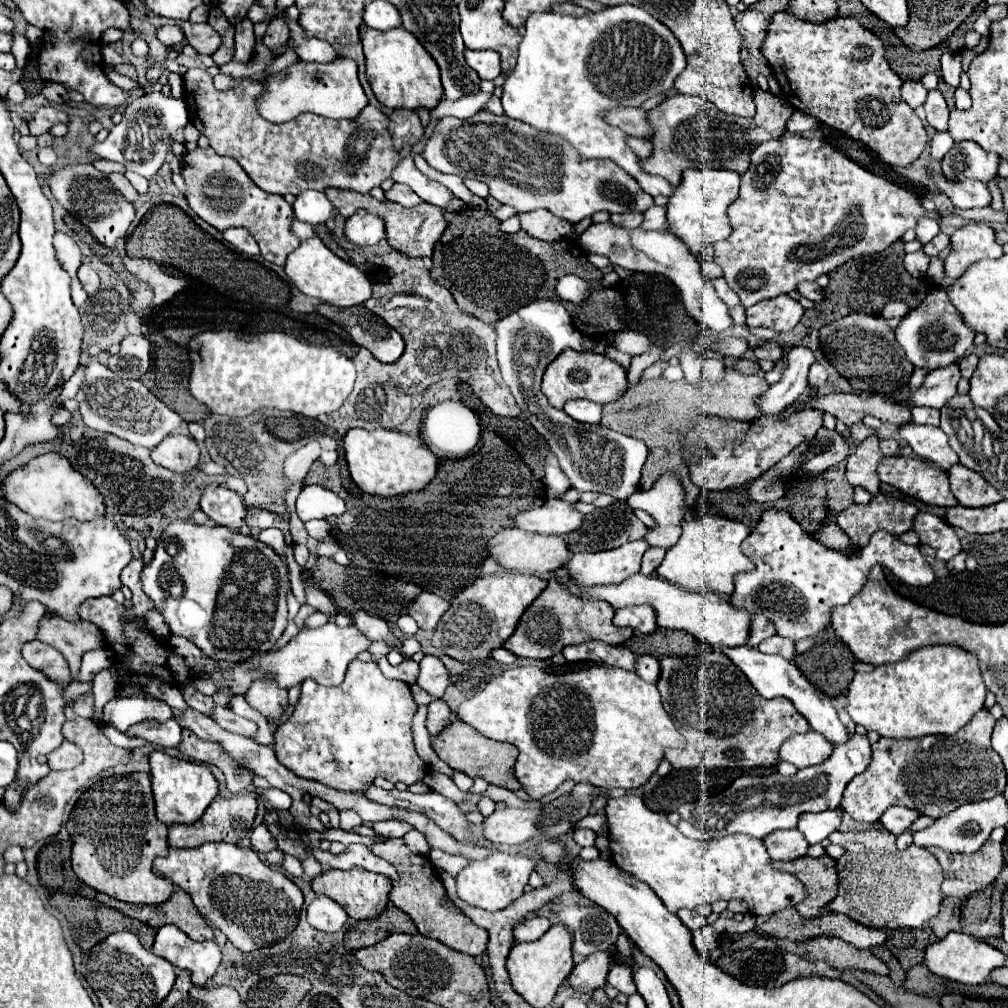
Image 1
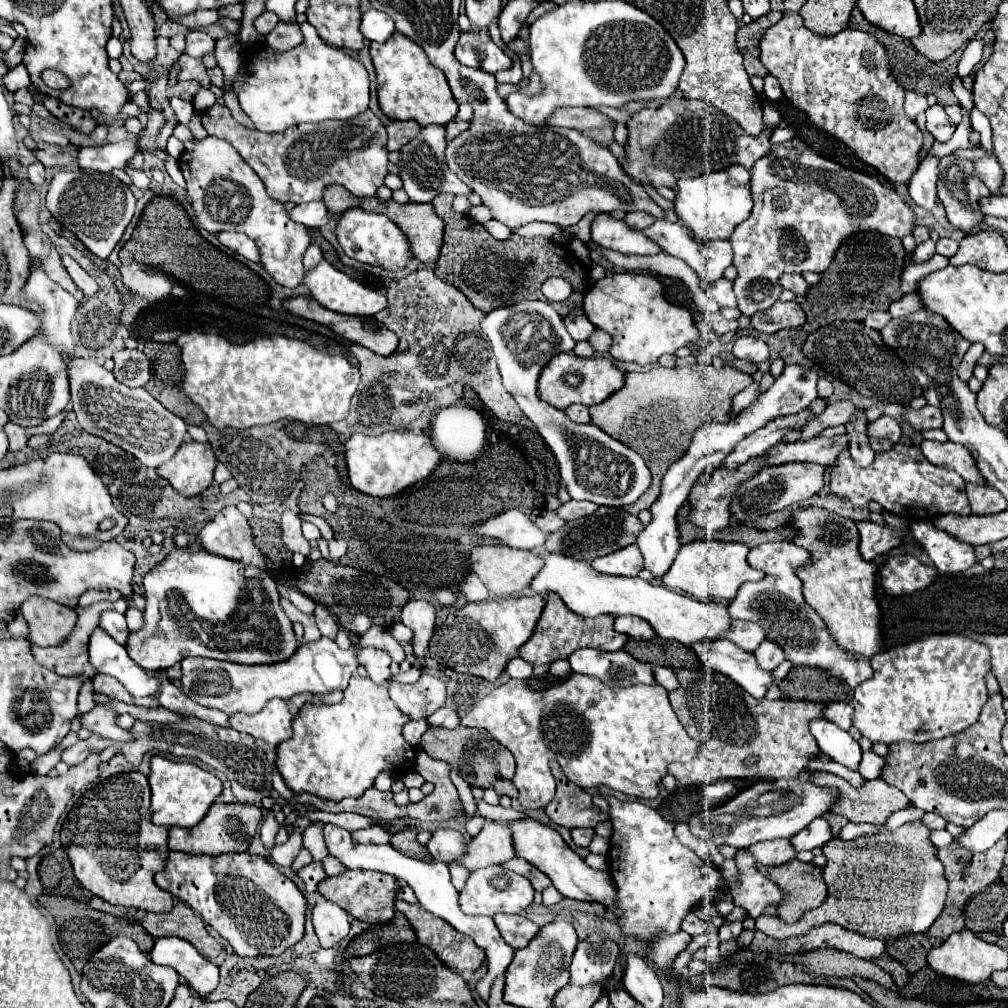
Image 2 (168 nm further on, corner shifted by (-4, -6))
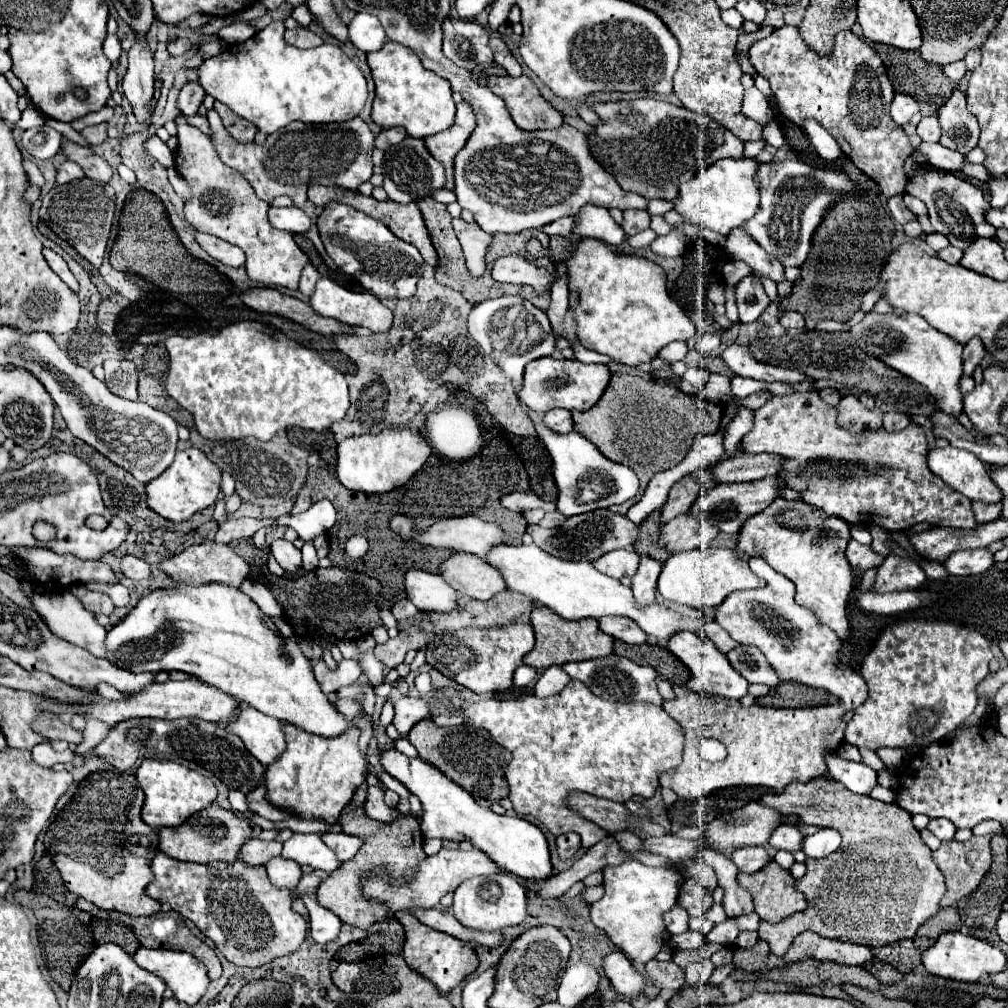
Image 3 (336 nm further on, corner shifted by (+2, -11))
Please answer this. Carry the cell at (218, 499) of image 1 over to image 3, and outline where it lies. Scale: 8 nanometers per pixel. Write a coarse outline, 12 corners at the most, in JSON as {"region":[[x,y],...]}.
{"region":[[204,541],[160,569],[190,585],[240,587],[250,565],[228,543]]}

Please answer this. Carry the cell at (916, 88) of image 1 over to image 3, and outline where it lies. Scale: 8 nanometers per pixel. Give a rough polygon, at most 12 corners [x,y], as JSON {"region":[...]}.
{"region":[[896,93],[890,109],[898,125],[906,125],[918,113],[918,101]]}

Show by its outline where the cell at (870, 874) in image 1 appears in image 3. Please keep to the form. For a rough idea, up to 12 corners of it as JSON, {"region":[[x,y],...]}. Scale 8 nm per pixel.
{"region":[[824,775],[762,801],[842,845],[806,859],[808,907],[760,939],[812,931],[868,947],[914,937],[944,895],[896,803]]}

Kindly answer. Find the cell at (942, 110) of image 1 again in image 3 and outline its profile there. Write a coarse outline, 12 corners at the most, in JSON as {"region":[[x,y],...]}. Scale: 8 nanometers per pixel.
{"region":[[936,115],[922,117],[918,137],[938,143],[942,127]]}

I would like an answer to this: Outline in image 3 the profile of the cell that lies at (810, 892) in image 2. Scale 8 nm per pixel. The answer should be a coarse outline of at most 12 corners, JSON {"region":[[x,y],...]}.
{"region":[[776,861],[738,883],[754,911],[778,923],[808,905]]}

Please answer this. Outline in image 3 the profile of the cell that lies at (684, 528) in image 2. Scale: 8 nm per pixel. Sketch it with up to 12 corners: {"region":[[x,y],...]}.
{"region":[[660,511],[640,525],[638,543],[658,561],[670,557],[660,547]]}

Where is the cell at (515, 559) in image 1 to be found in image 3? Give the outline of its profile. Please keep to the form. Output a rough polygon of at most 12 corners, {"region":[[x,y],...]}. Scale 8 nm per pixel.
{"region":[[454,553],[440,575],[462,595],[488,601],[502,573],[472,553]]}

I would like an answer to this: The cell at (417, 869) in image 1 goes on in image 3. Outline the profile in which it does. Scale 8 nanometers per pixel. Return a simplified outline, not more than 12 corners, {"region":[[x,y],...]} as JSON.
{"region":[[408,911],[404,959],[442,993],[476,971],[470,943]]}

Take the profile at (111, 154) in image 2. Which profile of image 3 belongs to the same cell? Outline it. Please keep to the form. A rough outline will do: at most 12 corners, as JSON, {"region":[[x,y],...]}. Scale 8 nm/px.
{"region":[[64,161],[58,167],[58,185],[70,183],[84,175],[74,161]]}

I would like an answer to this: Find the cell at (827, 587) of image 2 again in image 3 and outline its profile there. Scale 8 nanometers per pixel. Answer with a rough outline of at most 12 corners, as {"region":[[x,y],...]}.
{"region":[[778,497],[738,549],[796,585],[796,603],[844,641],[850,529]]}

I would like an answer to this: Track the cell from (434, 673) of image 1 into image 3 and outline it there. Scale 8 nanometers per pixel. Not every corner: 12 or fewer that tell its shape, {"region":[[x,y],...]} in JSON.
{"region":[[400,695],[394,705],[394,727],[402,737],[430,717],[422,697]]}

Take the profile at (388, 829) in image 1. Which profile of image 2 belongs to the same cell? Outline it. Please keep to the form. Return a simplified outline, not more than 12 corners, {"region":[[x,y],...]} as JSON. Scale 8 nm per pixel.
{"region":[[382,826],[352,832],[358,844],[390,844],[390,832]]}

